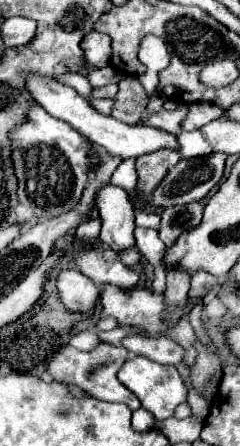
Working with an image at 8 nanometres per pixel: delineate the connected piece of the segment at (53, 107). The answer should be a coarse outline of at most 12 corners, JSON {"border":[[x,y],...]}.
{"border":[[30,75],[52,117],[120,159],[176,149],[176,135],[98,113],[72,87]]}

